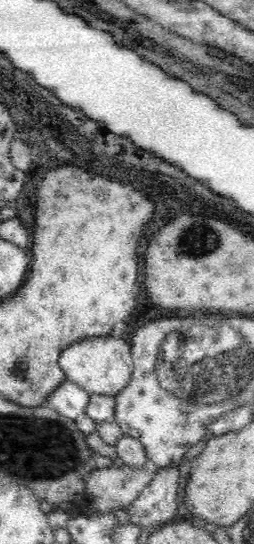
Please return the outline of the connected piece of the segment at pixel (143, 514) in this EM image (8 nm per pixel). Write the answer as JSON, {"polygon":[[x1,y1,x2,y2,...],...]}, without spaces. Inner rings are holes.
{"polygon":[[176,466,158,468,154,479,142,490,127,511,129,520,138,527,157,528,174,520,178,499,179,470]]}

